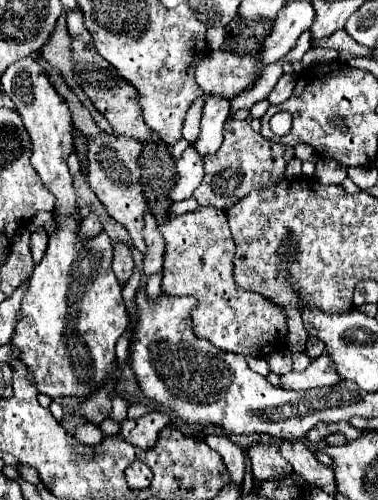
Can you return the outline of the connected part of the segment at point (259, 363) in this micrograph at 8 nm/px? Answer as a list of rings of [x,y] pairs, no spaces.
[[[246,356],[246,361],[251,370],[259,373],[262,376],[268,374],[268,364],[264,358],[258,358],[253,356]]]

